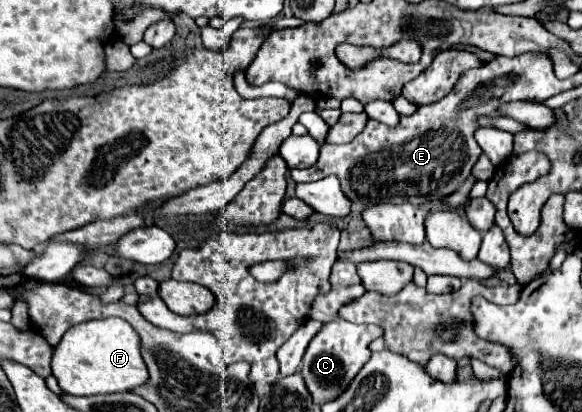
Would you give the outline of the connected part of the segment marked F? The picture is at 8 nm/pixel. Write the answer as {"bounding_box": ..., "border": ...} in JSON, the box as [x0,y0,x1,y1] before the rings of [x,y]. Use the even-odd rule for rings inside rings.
{"bounding_box":[52,317,148,395],"border":[[[118,317],[92,319],[70,327],[52,355],[52,375],[70,395],[100,395],[132,391],[148,379],[136,331]]]}

